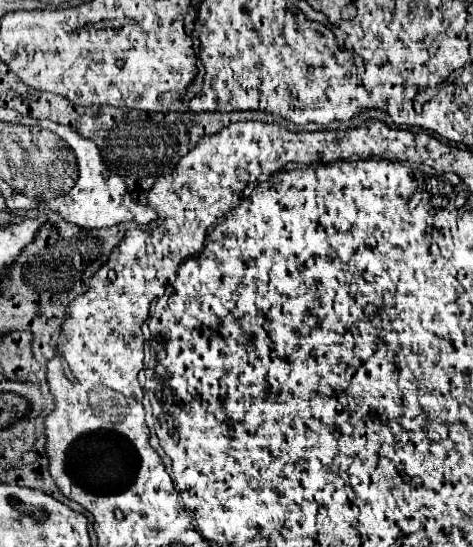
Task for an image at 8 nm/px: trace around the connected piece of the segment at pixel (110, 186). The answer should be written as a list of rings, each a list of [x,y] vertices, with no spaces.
[[[43,120],[43,126],[55,134],[59,134],[69,146],[73,146],[73,152],[77,156],[77,168],[79,168],[79,178],[75,182],[75,186],[57,196],[57,206],[53,208],[55,212],[61,212],[61,218],[79,226],[79,228],[87,228],[87,230],[95,230],[95,228],[109,228],[115,224],[123,224],[123,222],[135,222],[135,224],[149,224],[152,220],[157,219],[157,214],[147,206],[141,206],[139,202],[135,202],[123,182],[123,178],[115,180],[111,178],[111,174],[105,174],[105,164],[101,160],[101,154],[95,146],[95,142],[83,138],[81,134],[77,134],[73,128],[69,126],[61,126],[55,124],[51,120]]]

